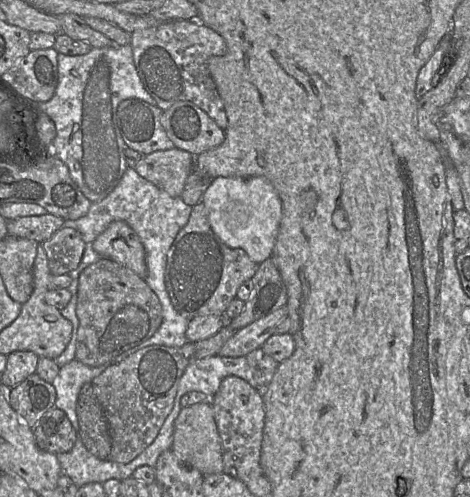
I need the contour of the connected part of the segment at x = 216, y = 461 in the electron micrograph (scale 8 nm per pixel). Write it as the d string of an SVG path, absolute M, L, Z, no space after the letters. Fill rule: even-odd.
M195 403L182 407L174 424L172 451L184 464L204 476L223 472L223 447L214 418L212 404Z

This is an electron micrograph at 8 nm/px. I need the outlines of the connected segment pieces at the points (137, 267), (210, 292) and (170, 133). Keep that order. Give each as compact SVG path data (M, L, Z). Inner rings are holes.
M126 222L110 223L92 245L102 258L124 265L145 280L147 276L145 249L136 232Z
M200 201L192 207L187 224L179 230L168 251L166 288L175 310L188 320L197 316L224 316L239 287L253 277L258 266L243 249L230 248L219 239Z
M178 101L161 115L161 125L174 147L188 151L194 157L213 149L225 139L223 131L202 109L190 101Z

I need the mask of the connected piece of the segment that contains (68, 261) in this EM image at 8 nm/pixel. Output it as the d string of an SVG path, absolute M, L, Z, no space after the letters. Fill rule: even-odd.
M62 227L42 243L52 275L63 275L76 269L85 251L85 242L80 232L71 227Z

